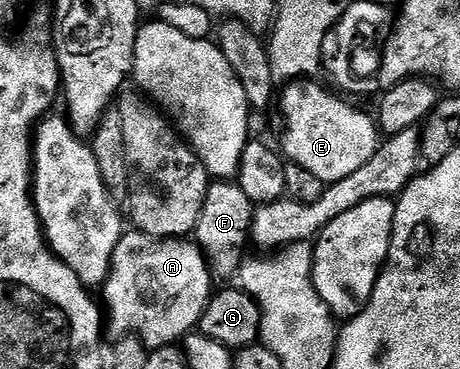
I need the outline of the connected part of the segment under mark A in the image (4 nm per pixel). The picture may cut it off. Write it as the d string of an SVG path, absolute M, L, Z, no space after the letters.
M124 231L113 250L107 280L101 286L101 293L103 292L101 304L105 309L106 331L108 328L115 338L137 334L148 349L164 348L170 344L178 345L183 337L198 325L203 311L212 300L211 283L213 277L207 259L203 257L198 244L190 239L158 240L155 236L147 236L144 232Z

